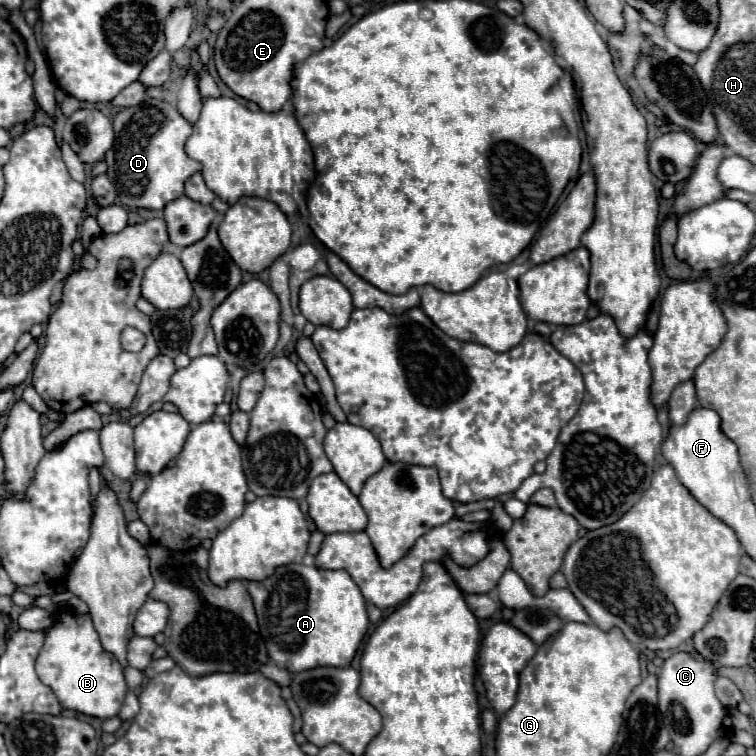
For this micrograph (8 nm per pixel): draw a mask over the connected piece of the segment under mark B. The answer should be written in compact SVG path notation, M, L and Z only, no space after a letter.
M72 609L54 613L54 623L46 629L44 645L36 659L36 673L54 691L64 709L98 719L116 717L128 691L122 667L112 653L102 649L90 615L76 615Z

